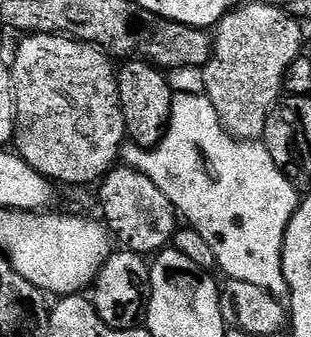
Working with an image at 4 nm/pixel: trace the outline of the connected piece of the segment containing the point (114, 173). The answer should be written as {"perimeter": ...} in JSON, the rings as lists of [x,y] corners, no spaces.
{"perimeter":[[[115,166],[103,176],[96,188],[96,208],[102,211],[101,223],[111,237],[117,243],[119,240],[125,251],[136,252],[143,258],[163,251],[173,241],[180,224],[180,217],[164,190],[160,190],[152,178],[129,166]]]}

